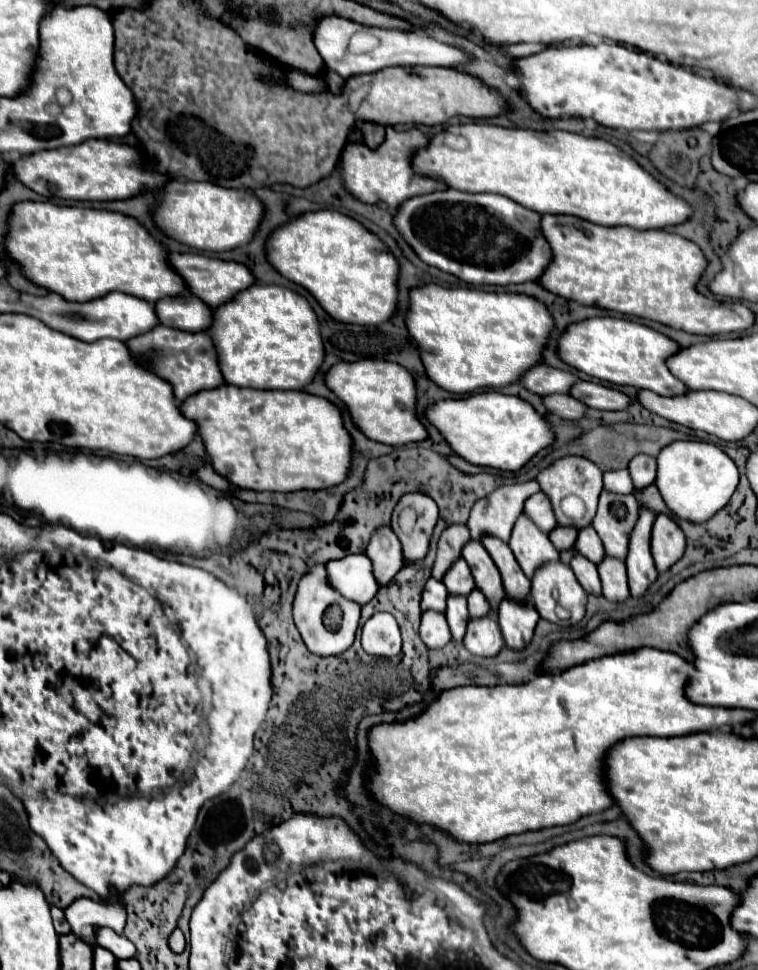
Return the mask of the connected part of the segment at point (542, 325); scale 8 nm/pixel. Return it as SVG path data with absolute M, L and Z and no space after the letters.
M434 283L410 289L410 307L404 323L410 337L418 343L426 377L450 393L472 393L478 389L504 387L518 381L526 369L540 363L540 351L544 349L554 327L550 311L528 295L446 289Z

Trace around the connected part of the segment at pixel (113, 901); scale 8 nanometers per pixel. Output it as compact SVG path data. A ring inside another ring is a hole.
M80 897L64 913L72 925L72 933L76 935L82 935L84 927L110 927L120 935L126 925L126 909L122 905L122 897L108 897L104 901Z

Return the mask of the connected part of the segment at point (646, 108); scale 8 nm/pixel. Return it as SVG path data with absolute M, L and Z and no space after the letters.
M620 43L542 49L536 55L518 59L514 69L520 75L518 93L546 119L568 115L594 119L610 129L668 131L722 121L738 109L734 87L640 51L630 51Z

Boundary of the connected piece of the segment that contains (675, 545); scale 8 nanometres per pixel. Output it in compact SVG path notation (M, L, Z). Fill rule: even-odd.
M660 513L652 529L652 555L658 573L668 571L684 555L684 545L684 533L678 523L670 515Z

